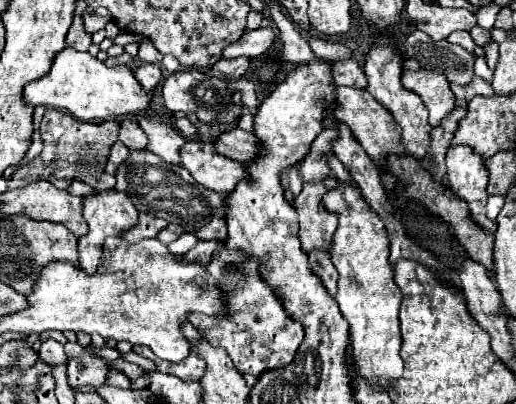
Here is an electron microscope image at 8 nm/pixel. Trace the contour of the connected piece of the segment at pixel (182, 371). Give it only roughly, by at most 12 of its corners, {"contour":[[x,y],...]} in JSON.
{"contour":[[134,345],[134,351],[156,365],[156,371],[176,375],[182,381],[200,381],[206,361],[194,353],[170,365],[150,349]]}

